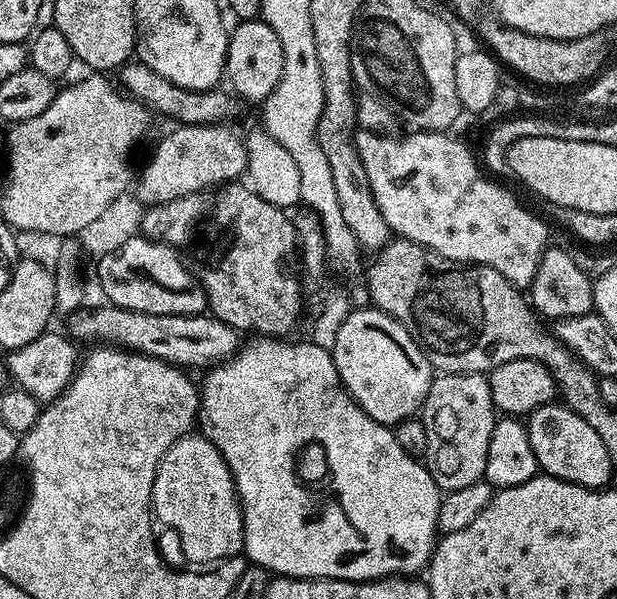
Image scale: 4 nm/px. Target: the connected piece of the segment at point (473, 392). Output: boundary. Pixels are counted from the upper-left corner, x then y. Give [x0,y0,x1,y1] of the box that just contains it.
[420,373,496,491]

